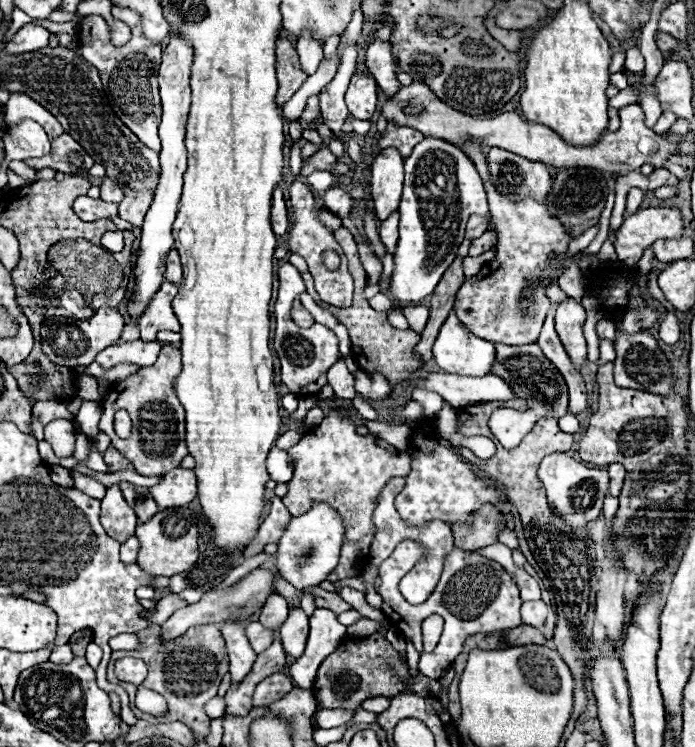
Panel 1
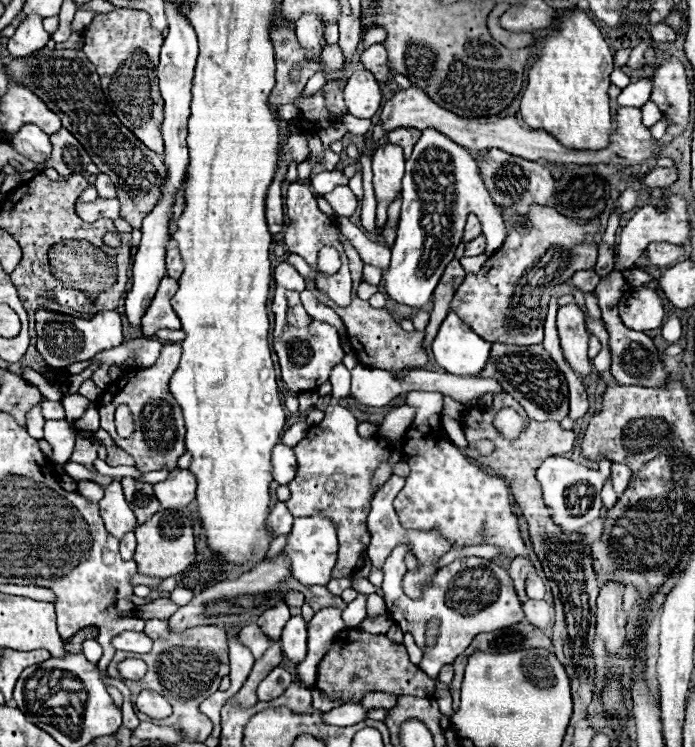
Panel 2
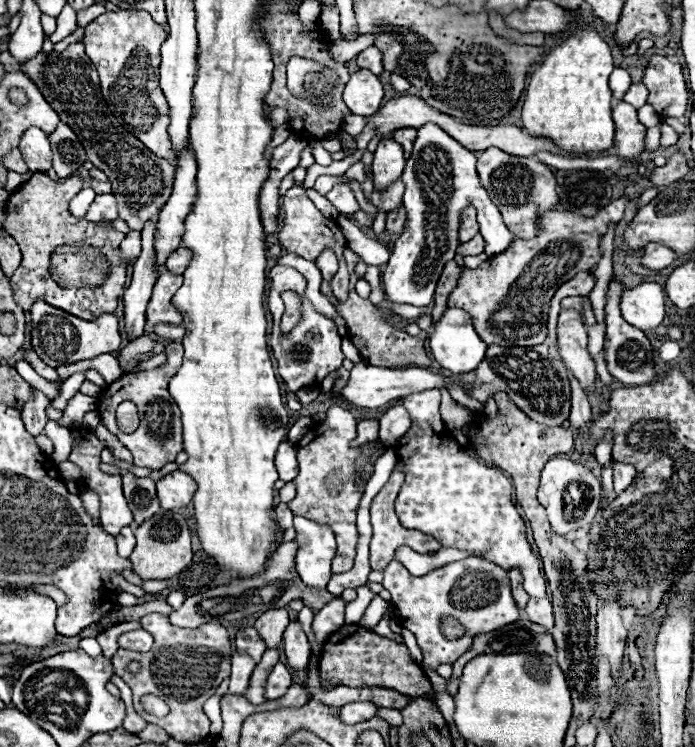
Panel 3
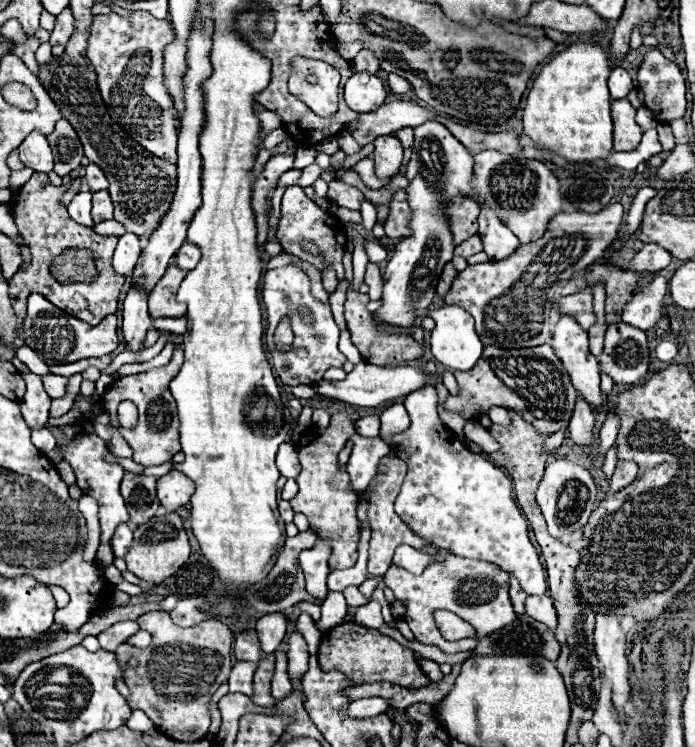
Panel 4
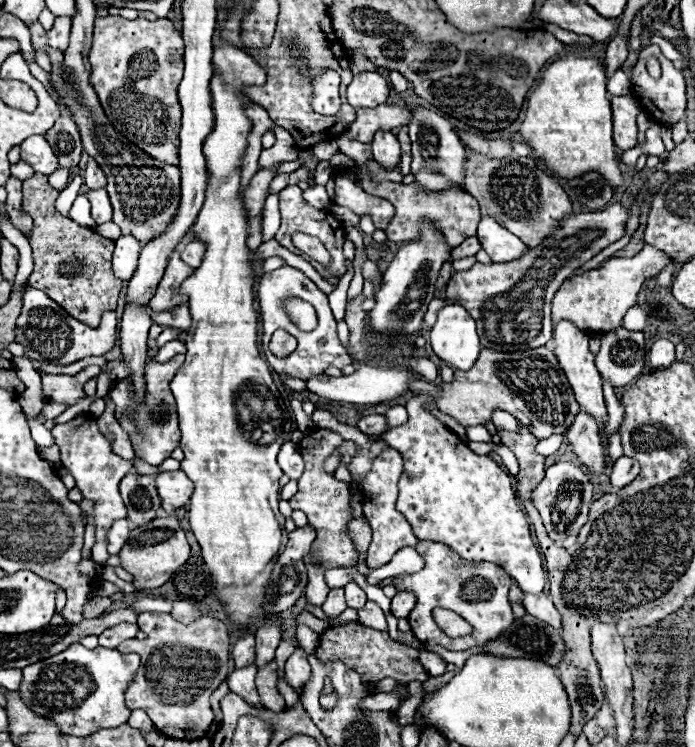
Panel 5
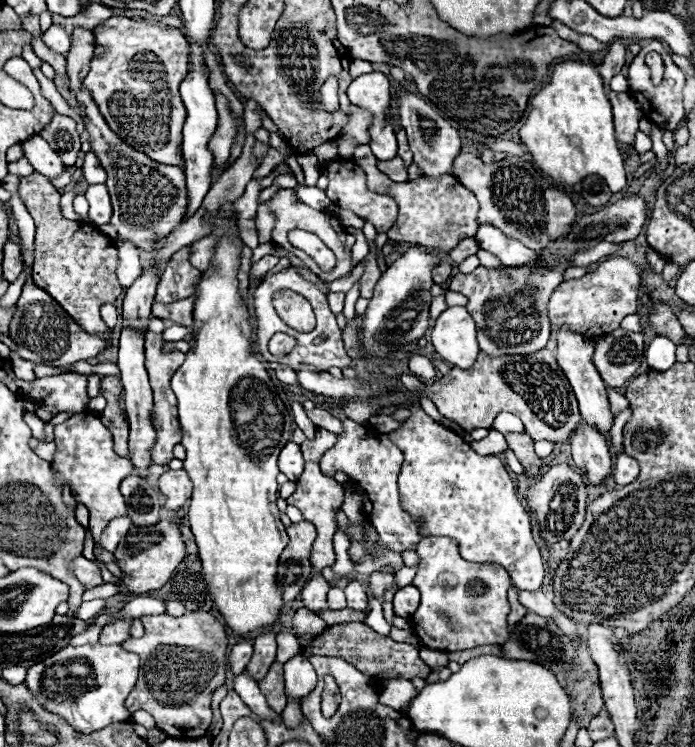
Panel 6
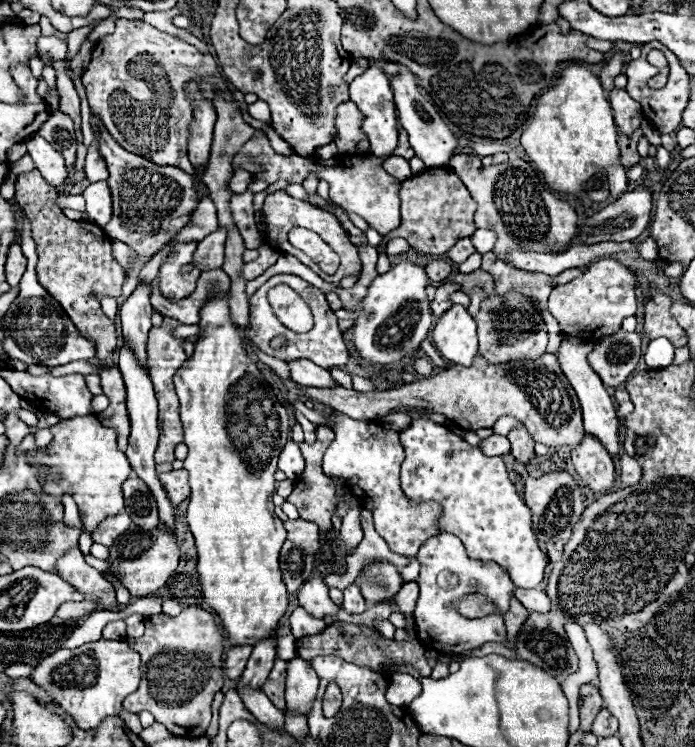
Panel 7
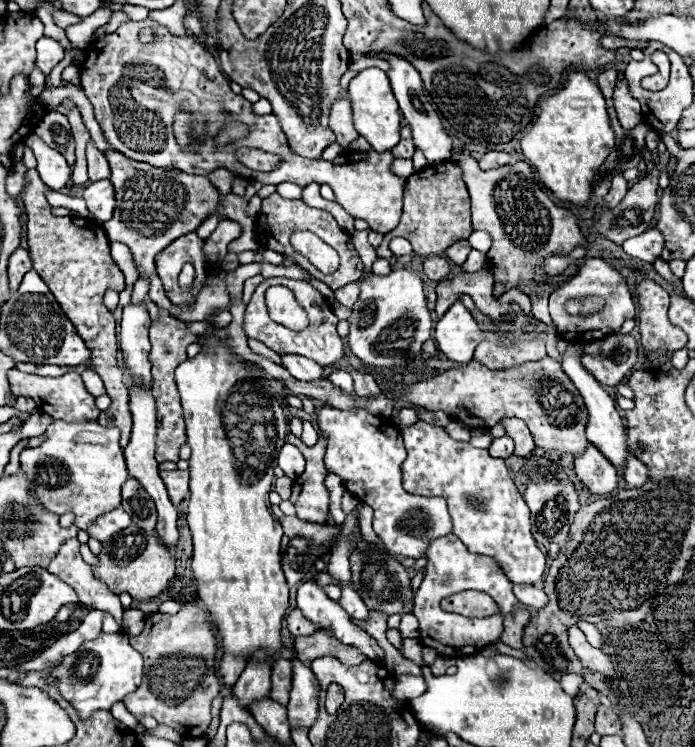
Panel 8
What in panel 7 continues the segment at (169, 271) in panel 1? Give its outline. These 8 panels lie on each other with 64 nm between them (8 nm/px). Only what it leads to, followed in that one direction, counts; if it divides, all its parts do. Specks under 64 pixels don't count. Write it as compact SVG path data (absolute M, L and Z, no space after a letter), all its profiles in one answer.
M218 228L216 232L208 234L204 240L198 242L192 266L200 268L200 270L222 268L222 264L224 264L224 242L226 242L226 230L224 228Z

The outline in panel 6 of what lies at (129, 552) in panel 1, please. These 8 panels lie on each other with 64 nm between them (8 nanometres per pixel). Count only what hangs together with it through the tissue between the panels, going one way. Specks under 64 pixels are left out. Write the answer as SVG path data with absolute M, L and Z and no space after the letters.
M128 516L110 520L108 526L106 526L106 530L104 530L104 534L102 534L102 538L100 538L102 546L104 546L108 552L114 552L114 550L118 548L120 540L128 534L128 530L130 530L130 520L128 520Z

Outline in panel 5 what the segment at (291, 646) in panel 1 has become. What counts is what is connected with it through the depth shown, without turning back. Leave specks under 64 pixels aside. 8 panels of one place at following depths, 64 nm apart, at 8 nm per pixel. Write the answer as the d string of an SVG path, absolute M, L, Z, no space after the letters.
M296 644L296 650L292 652L292 656L286 662L286 680L288 684L300 694L304 684L310 678L310 664L308 664L308 654L300 648L300 644Z

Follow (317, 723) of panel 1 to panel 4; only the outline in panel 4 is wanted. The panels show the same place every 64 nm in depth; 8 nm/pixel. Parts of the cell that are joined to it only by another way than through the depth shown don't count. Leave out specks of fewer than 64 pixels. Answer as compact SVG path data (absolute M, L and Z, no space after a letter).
M362 698L362 700L354 700L348 706L348 716L350 718L372 718L372 716L386 712L388 708L390 708L388 702L384 702L382 698Z

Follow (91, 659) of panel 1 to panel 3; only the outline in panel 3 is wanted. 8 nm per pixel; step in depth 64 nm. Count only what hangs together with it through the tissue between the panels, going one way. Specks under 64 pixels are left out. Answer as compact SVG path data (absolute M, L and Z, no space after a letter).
M84 638L80 640L80 648L84 652L88 652L88 656L100 656L102 654L102 648L95 638Z

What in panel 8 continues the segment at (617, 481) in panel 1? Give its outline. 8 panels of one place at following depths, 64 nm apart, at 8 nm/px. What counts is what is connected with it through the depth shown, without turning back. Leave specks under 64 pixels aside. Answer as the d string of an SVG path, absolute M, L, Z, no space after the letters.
M628 456L626 458L626 468L624 468L622 480L624 480L626 486L640 488L648 480L648 468L640 460L636 460L634 456Z

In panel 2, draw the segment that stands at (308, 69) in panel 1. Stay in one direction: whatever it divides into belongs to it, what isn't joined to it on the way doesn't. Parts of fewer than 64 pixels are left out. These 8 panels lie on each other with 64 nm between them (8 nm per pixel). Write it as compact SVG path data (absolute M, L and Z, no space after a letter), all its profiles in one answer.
M302 16L302 20L298 20L296 24L296 36L300 46L308 52L308 56L316 58L320 56L320 52L324 50L326 42L324 42L324 34L322 34L322 24L320 20L316 20L316 16Z

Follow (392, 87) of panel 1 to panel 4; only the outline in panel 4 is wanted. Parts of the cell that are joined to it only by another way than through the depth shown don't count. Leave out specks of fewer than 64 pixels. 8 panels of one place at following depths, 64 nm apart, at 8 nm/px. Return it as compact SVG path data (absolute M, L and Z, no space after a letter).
M360 50L360 54L352 62L354 62L356 72L370 70L372 74L376 74L380 70L380 62L378 62L378 58L376 58L376 54L372 50Z

